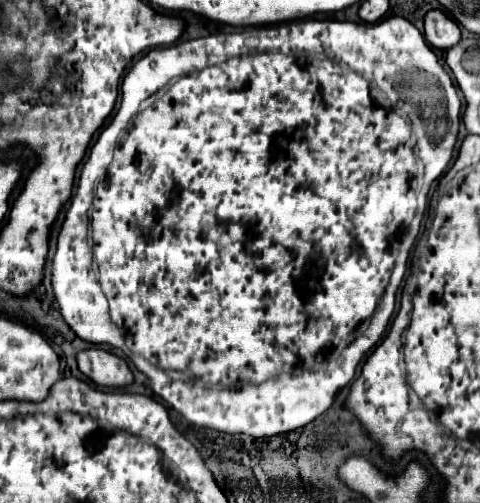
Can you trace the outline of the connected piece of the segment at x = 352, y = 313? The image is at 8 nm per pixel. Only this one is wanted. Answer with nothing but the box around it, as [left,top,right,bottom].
[52,16,462,438]

